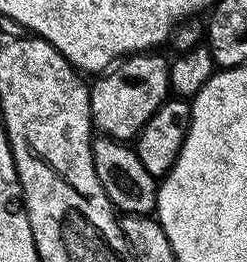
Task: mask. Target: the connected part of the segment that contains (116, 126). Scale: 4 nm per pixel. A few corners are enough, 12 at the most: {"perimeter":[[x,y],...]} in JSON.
{"perimeter":[[161,52],[132,54],[89,86],[102,135],[129,142],[171,94]]}

